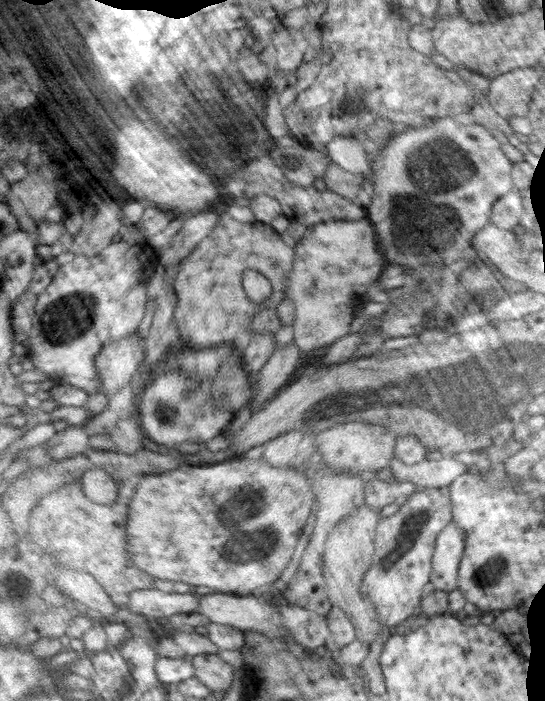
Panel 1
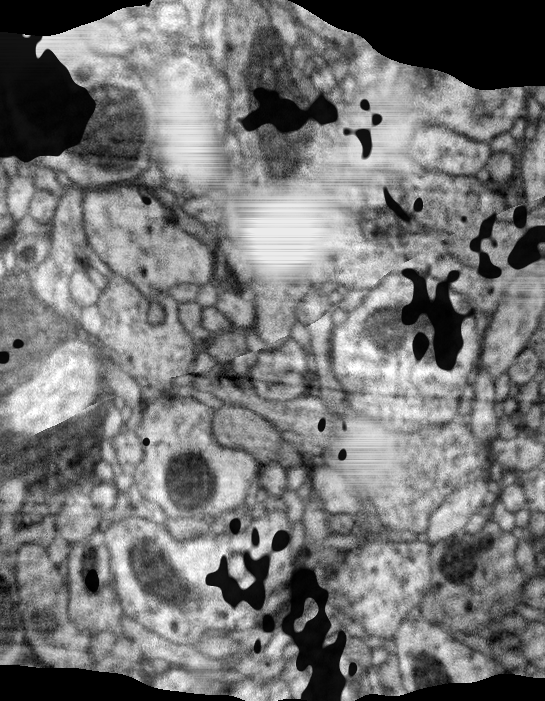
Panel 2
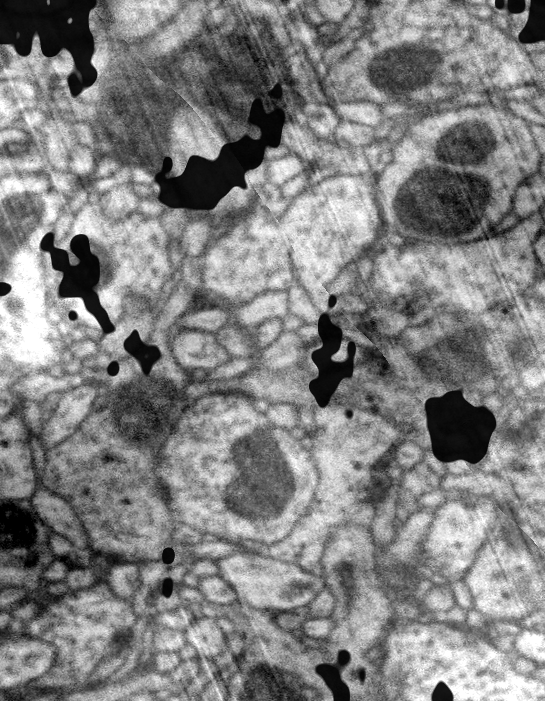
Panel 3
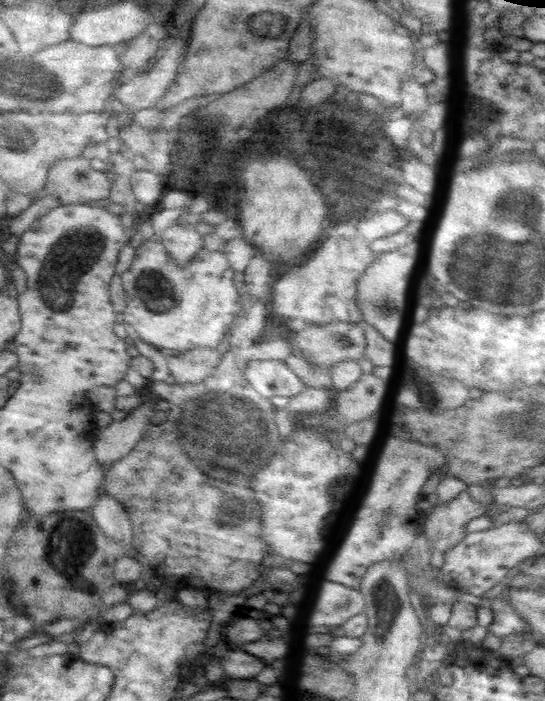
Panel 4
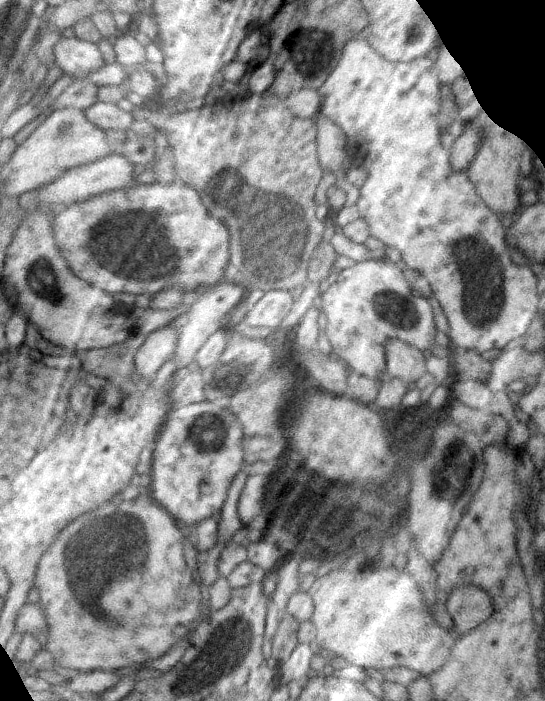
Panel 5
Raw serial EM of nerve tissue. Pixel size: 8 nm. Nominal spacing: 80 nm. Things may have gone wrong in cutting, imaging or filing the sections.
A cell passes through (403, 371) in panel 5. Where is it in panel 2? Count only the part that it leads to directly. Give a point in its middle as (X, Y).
(130, 453)

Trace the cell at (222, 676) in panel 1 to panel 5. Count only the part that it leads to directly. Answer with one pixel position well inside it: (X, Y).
(75, 56)

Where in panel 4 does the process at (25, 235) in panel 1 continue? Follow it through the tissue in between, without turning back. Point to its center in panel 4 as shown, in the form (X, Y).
(67, 349)

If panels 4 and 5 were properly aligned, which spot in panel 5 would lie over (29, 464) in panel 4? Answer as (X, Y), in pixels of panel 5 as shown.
(382, 77)

